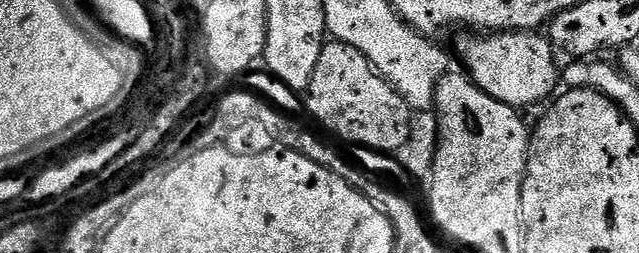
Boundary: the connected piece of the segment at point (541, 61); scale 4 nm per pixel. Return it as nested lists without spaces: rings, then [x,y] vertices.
[[[467,31],[464,33],[467,34],[456,43],[455,49],[463,60],[462,68],[466,76],[471,78],[471,82],[477,88],[485,91],[485,95],[523,111],[526,110],[526,105],[535,105],[543,100],[546,102],[556,92],[555,81],[557,85],[561,77],[560,70],[558,68],[555,70],[557,53],[550,40],[544,34],[542,37],[542,32]]]

